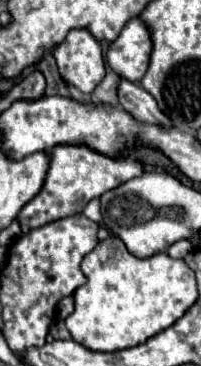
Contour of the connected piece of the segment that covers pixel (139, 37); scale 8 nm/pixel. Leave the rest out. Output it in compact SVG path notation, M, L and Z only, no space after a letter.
M133 18L125 24L119 38L109 44L107 48L107 64L117 72L121 78L129 82L139 82L141 76L147 72L149 56L151 56L151 34L141 24L141 20Z

